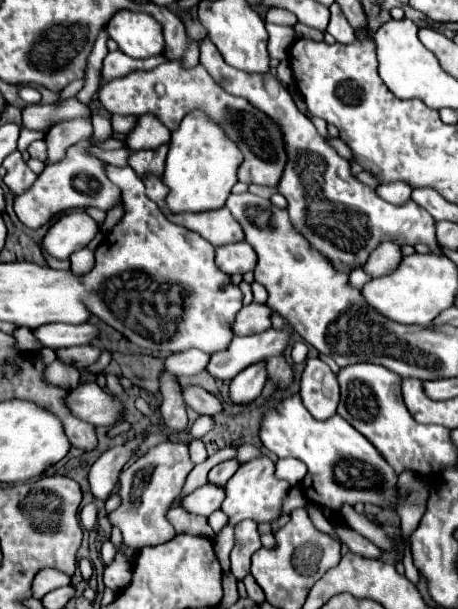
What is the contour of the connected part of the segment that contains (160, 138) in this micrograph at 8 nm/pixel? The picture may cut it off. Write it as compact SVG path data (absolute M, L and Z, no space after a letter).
M143 115L143 117L139 117L135 129L129 133L125 143L133 151L157 149L157 147L169 143L169 135L171 135L171 131L167 127L163 127L161 121L157 121L153 115Z

